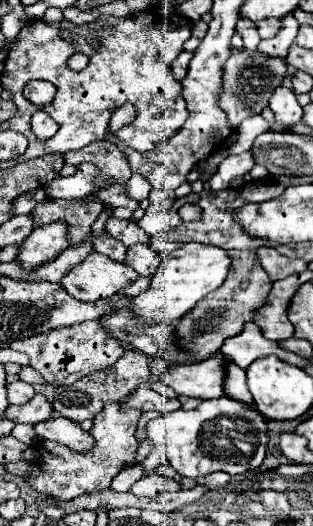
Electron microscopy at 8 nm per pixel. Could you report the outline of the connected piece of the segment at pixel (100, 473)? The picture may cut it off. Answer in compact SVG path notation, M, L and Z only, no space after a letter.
M107 401L101 413L97 413L95 425L89 431L95 437L95 449L77 455L69 449L65 449L59 443L53 441L41 441L39 443L39 459L35 465L39 467L37 475L27 475L27 481L33 485L35 491L39 491L45 497L53 497L57 501L69 501L79 495L91 493L91 491L103 491L109 489L111 479L127 465L133 463L137 453L137 421L141 417L141 409L123 409L119 401Z

